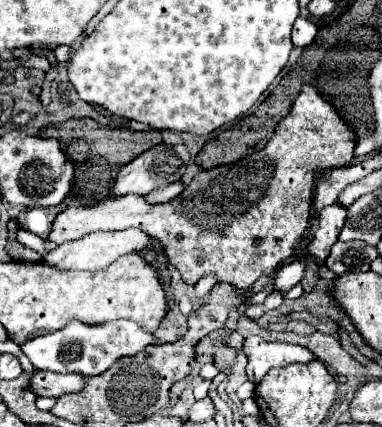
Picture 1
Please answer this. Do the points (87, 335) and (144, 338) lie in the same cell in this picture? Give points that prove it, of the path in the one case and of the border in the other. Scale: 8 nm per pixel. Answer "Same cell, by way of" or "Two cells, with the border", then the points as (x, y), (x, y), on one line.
Same cell, by way of (123, 334)

